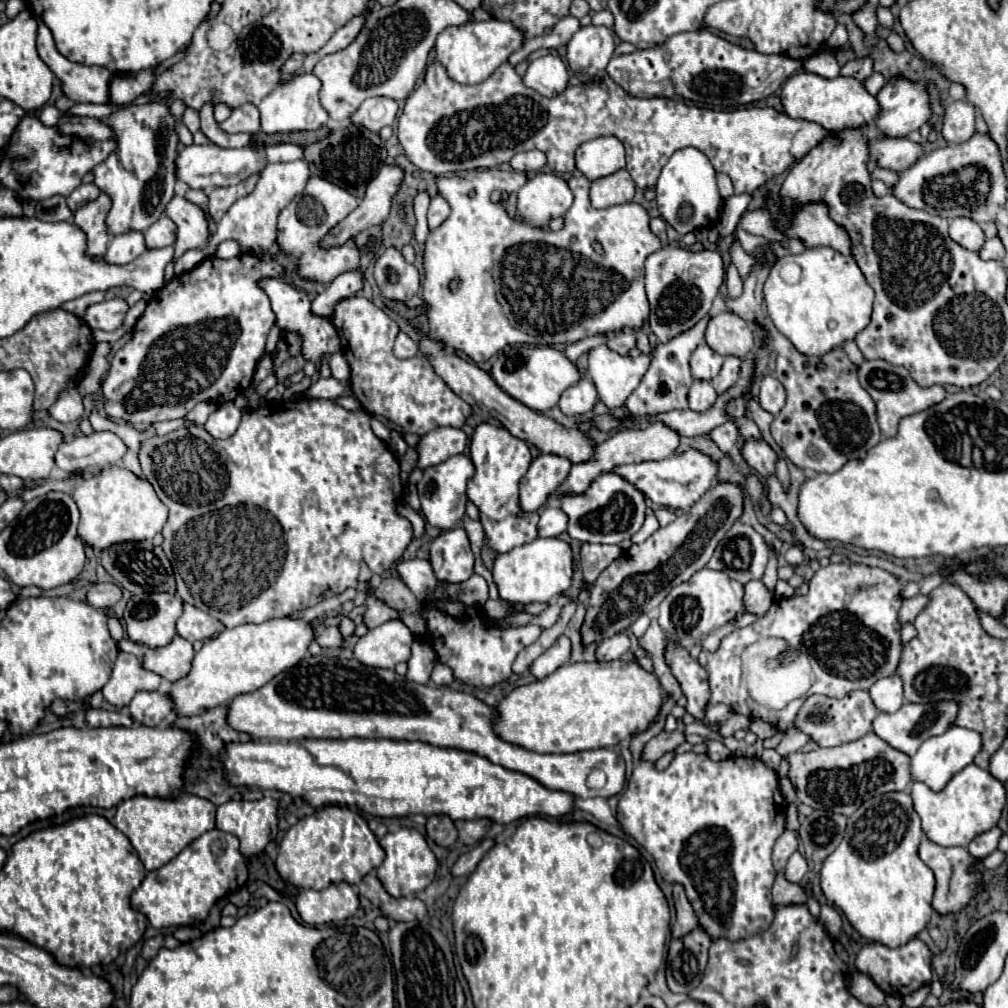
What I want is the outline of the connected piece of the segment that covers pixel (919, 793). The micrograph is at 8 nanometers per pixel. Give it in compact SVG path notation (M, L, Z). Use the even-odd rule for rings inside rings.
M974 763L956 773L942 791L932 791L924 783L914 781L910 795L914 799L914 811L922 819L922 831L932 843L942 847L968 847L976 835L996 827L1006 803L1004 785Z

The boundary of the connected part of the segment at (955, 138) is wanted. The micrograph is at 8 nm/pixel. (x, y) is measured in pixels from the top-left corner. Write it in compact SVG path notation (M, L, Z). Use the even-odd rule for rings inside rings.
M952 101L946 105L946 115L944 115L944 127L942 135L948 143L962 143L968 141L976 131L974 131L974 117L976 111L968 101Z

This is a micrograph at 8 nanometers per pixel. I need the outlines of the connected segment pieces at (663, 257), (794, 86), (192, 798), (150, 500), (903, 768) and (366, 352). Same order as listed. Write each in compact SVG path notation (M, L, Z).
M664 245L652 253L646 261L646 293L650 301L650 329L662 341L668 343L672 337L692 329L702 317L708 315L720 285L724 283L726 269L718 251L684 251L680 247Z
M796 73L782 87L780 101L784 111L790 117L800 117L812 121L828 131L840 131L846 127L870 125L878 115L878 101L872 97L864 85L852 77L836 77L826 79L814 73Z
M178 793L176 799L158 799L140 795L126 799L116 807L114 827L130 839L146 871L152 871L166 865L196 837L216 827L216 805L192 793Z
M118 465L86 477L74 489L72 497L80 509L78 537L96 553L124 541L150 541L156 533L162 531L168 517L168 509L156 497L152 485Z
M874 731L866 733L862 739L844 743L830 749L816 749L810 753L788 753L788 779L792 781L798 801L810 805L812 809L824 809L850 817L866 799L884 795L888 791L906 791L912 781L910 757L892 749Z
M348 297L348 299L340 301L332 323L340 335L340 343L344 347L344 357L350 363L352 391L368 413L388 417L394 423L402 425L404 431L416 433L416 435L426 435L428 431L446 427L446 425L450 425L450 427L464 425L466 417L470 415L470 405L466 401L462 401L444 383L444 379L432 369L432 365L428 365L428 359L396 359L396 355L392 353L392 345L398 335L398 323L394 319L390 319L382 309L374 307L372 301L368 301L364 297Z

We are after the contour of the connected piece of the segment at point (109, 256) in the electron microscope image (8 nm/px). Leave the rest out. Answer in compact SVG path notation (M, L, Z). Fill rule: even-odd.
M130 231L110 239L104 261L108 261L110 265L128 265L128 261L134 261L144 251L146 251L144 235Z

